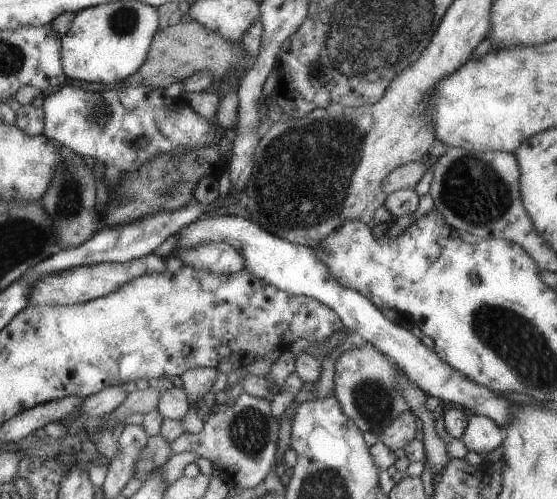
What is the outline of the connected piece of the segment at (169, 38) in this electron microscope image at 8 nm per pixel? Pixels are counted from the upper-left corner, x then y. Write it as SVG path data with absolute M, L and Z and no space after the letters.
M187 21L163 28L155 35L149 44L143 65L123 79L127 86L149 86L150 88L166 88L171 83L182 81L192 73L209 71L215 80L221 79L221 75L233 73L237 67L241 73L245 73L253 62L243 49L244 42L231 43L221 39L220 34L209 31L205 26L194 21Z

